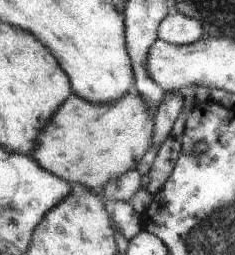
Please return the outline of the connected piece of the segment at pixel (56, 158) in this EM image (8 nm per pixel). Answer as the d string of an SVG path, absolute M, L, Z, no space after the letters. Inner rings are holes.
M137 85L119 103L93 103L74 94L43 129L39 145L31 155L43 169L57 177L97 191L139 167L143 157L154 147L155 131L156 117Z

